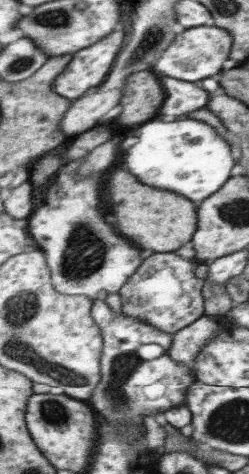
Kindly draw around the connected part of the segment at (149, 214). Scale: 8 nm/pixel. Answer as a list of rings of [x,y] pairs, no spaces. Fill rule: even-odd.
[[[118,166],[115,168],[117,172],[113,172],[104,183],[104,196],[107,194],[104,205],[107,206],[107,212],[111,216],[109,222],[115,224],[115,230],[119,230],[119,234],[135,242],[135,246],[139,246],[141,250],[159,253],[173,252],[191,240],[191,234],[194,234],[198,222],[195,220],[195,206],[191,204],[191,200],[179,194],[145,186],[137,182],[135,176],[131,176],[126,168]]]

